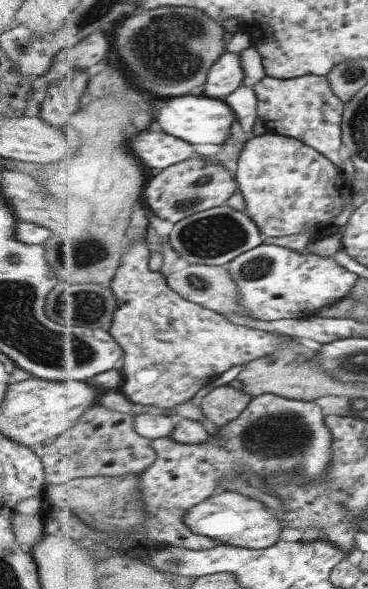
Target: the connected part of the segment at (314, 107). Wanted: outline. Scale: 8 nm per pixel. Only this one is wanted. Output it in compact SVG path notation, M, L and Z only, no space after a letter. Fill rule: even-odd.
M306 75L293 79L267 76L253 87L258 97L258 114L268 132L303 140L326 155L337 167L343 167L342 121L346 104L331 88L328 76Z

